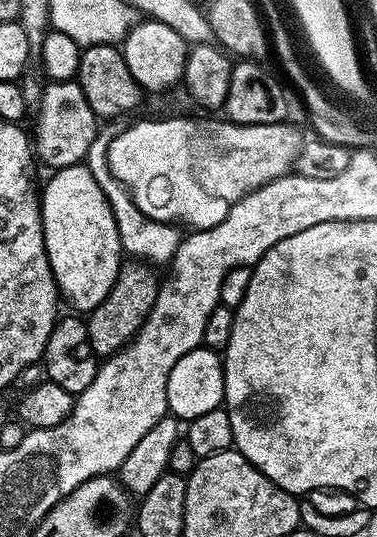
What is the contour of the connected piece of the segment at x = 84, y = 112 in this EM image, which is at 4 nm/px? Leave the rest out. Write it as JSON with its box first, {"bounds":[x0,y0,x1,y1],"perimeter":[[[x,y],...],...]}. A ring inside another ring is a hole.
{"bounds":[34,81,98,171],"perimeter":[[[49,81],[44,88],[44,96],[38,107],[38,124],[36,138],[34,134],[35,155],[52,166],[53,171],[63,166],[78,166],[87,159],[90,144],[94,144],[98,133],[98,119],[90,108],[90,100],[86,100],[86,92],[82,92],[79,81]]]}

